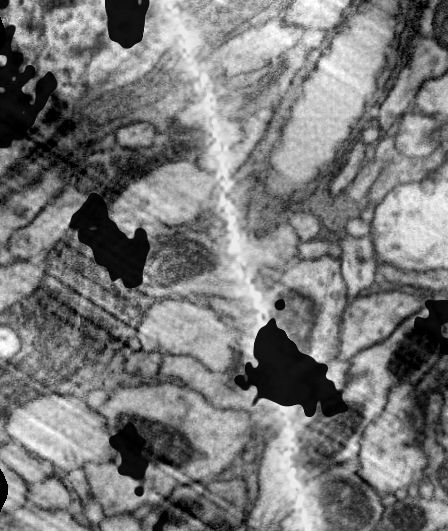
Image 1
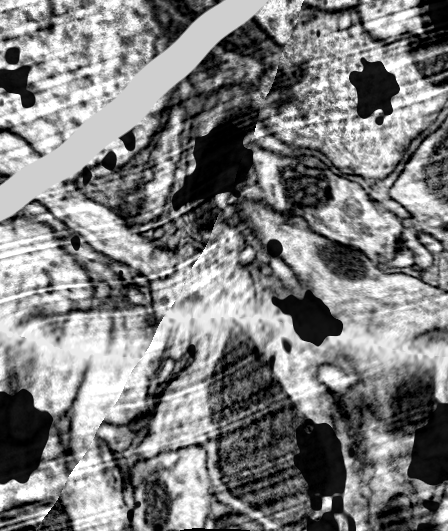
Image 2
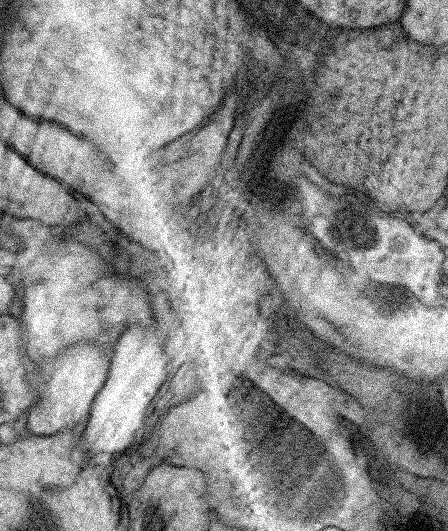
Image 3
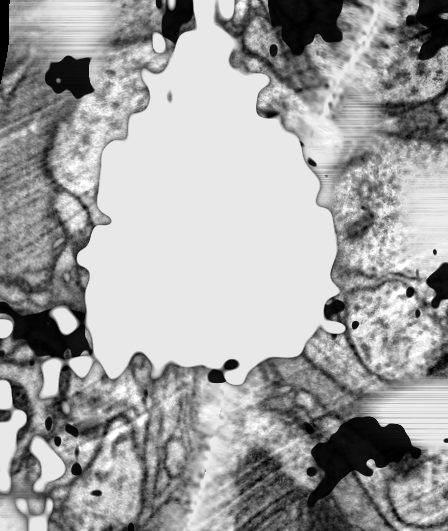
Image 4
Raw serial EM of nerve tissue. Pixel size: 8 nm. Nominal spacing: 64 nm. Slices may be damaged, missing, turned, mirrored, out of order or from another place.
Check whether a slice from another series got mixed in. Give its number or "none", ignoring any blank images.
1

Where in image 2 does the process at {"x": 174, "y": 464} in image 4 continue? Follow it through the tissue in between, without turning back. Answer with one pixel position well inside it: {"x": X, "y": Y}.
{"x": 181, "y": 343}

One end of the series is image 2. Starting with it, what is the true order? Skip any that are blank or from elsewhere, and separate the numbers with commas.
2, 3, 4

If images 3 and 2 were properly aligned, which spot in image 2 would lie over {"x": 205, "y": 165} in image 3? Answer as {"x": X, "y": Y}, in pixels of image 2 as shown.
{"x": 159, "y": 193}

